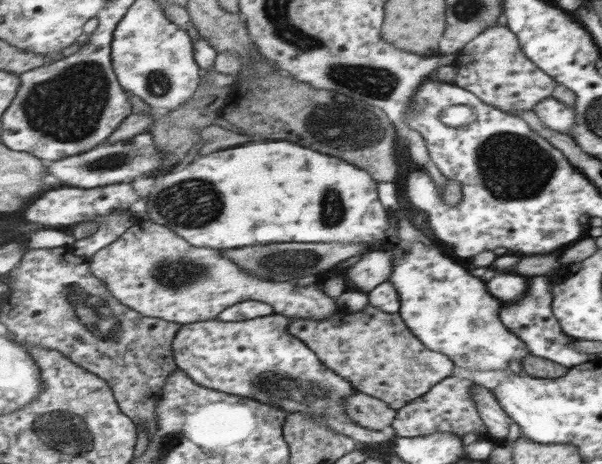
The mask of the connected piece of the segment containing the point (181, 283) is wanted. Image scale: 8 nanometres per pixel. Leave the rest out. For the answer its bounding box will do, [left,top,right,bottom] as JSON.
[89,218,339,325]

